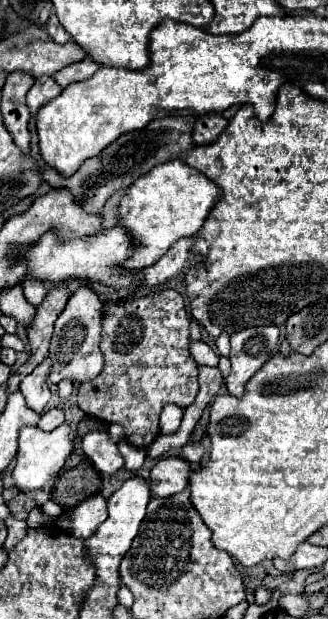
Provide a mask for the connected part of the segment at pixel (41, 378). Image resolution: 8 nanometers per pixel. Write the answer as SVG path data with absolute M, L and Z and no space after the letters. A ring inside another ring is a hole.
M46 356L36 368L32 374L28 374L22 384L20 384L20 392L24 394L26 398L26 404L34 410L34 412L42 412L44 406L48 404L50 400L50 388L46 384L48 380L48 374L52 370L52 362L50 362L50 356Z

